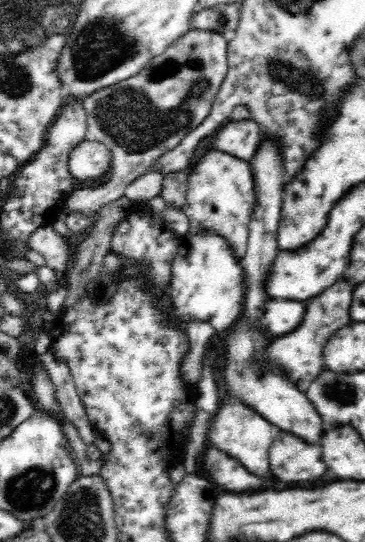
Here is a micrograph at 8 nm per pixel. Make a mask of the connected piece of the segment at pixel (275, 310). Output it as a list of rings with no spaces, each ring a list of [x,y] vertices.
[[[271,300],[263,308],[261,323],[274,337],[287,334],[299,326],[305,318],[307,304],[297,300]]]

